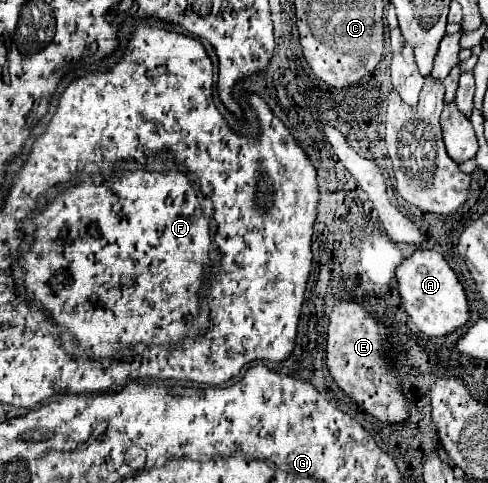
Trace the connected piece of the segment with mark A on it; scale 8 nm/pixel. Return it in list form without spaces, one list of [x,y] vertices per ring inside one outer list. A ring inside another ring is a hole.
[[[415,250],[409,260],[405,260],[397,268],[397,282],[401,302],[415,322],[415,326],[427,336],[449,336],[463,328],[469,318],[469,302],[461,282],[457,280],[455,272],[449,268],[445,258],[435,250]]]

